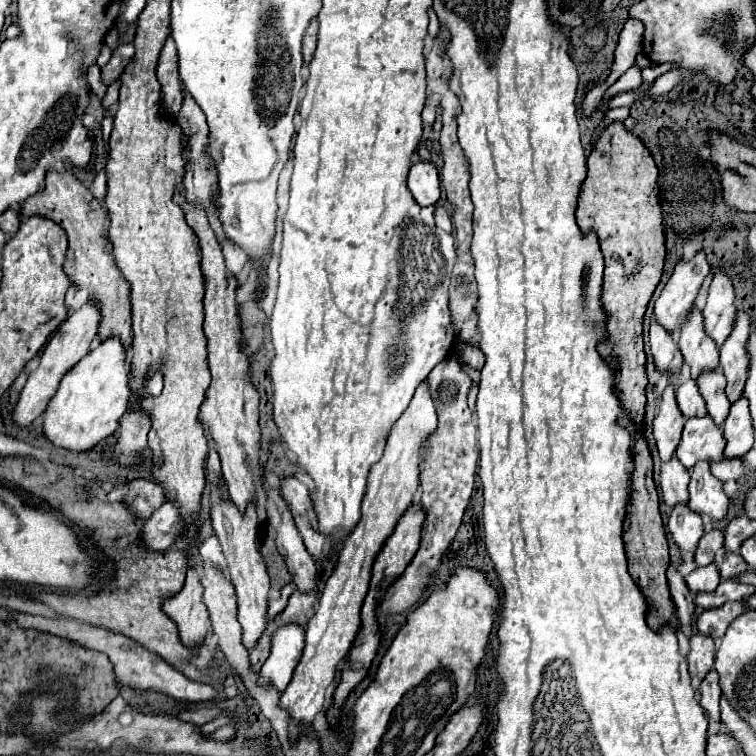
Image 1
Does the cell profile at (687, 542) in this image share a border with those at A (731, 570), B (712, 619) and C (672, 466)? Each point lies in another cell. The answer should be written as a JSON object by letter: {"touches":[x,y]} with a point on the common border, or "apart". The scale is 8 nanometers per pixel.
{"A":"apart","B":"apart","C":{"touches":[680,504]}}

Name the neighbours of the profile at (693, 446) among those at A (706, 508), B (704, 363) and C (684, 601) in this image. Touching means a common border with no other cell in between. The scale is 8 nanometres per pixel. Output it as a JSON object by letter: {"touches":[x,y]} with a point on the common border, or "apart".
{"A":{"touches":[699,461]},"B":"apart","C":"apart"}

